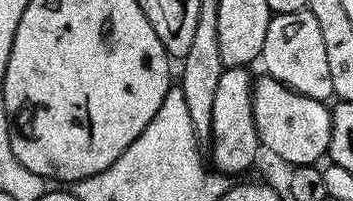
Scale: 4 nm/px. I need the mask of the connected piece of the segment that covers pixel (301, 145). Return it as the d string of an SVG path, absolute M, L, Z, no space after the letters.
M262 75L254 81L254 125L260 145L287 162L289 166L316 165L326 155L332 137L330 107L292 91L271 76Z

